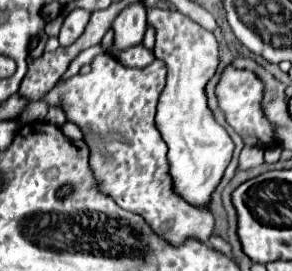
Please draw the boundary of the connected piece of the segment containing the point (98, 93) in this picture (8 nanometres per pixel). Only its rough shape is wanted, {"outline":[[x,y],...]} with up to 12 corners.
{"outline":[[101,54],[41,100],[85,132],[99,192],[165,242],[209,242],[173,192],[167,68]]}

